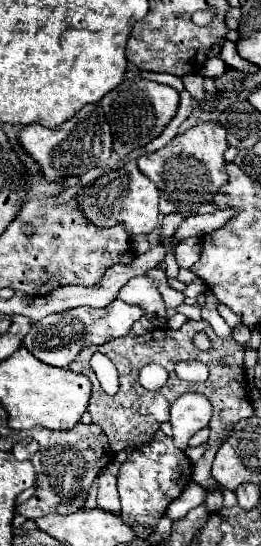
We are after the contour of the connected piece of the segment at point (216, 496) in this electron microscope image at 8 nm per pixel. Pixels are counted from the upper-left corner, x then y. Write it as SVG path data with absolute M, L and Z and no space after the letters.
M221 487L213 489L213 491L207 491L205 495L205 505L209 511L219 511L221 509L221 503L223 503L223 493L221 493Z

